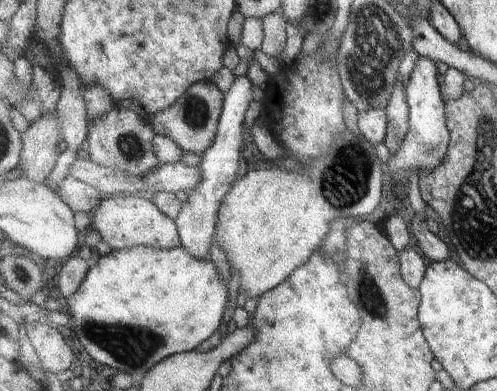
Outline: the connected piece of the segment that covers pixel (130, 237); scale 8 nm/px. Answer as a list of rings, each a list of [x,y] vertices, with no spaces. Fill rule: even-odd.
[[[119,194],[106,197],[91,218],[90,227],[97,230],[113,250],[135,247],[173,250],[181,246],[177,224],[148,195]]]

